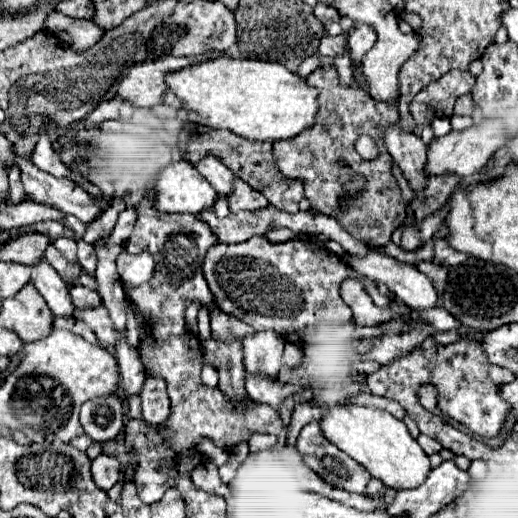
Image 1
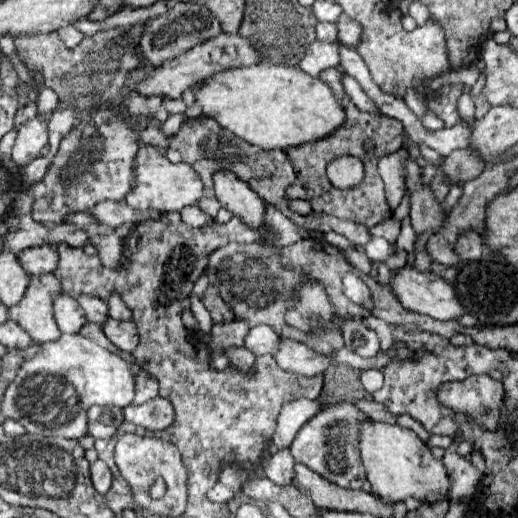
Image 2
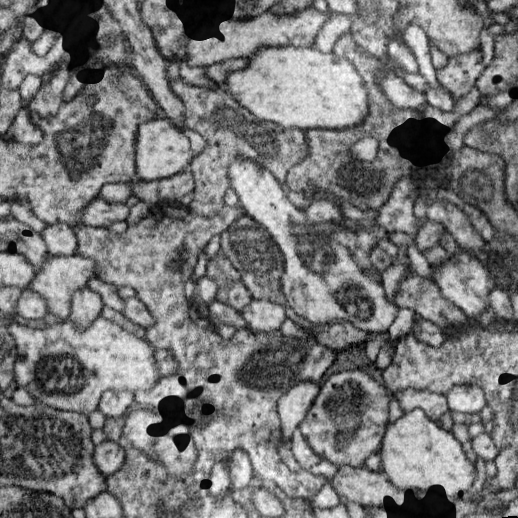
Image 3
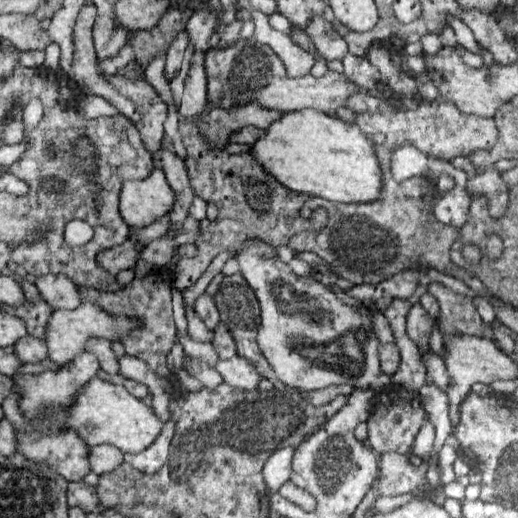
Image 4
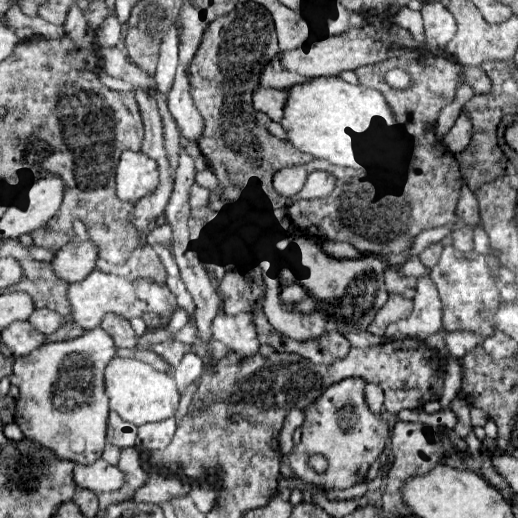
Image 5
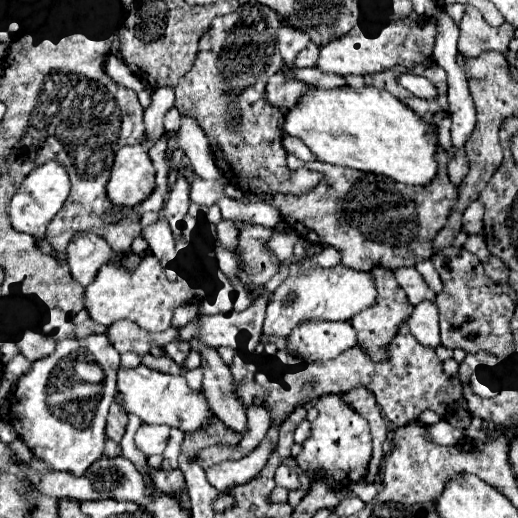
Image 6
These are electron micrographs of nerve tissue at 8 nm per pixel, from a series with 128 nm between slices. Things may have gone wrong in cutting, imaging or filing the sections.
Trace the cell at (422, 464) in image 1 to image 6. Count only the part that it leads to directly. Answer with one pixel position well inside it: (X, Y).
(476, 514)

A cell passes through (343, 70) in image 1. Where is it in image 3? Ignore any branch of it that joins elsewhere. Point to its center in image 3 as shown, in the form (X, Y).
(401, 94)

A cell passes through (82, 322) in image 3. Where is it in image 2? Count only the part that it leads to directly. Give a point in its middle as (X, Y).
(71, 319)

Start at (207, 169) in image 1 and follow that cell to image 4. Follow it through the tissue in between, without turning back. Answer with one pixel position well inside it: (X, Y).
(296, 311)

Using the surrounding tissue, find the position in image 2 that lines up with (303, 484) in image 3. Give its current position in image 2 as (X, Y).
(296, 507)

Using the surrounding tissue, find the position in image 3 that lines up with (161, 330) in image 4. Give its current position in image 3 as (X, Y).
(173, 275)

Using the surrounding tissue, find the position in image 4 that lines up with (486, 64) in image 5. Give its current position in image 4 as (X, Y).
(491, 110)

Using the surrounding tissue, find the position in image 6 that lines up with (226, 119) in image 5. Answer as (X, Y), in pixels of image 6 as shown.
(226, 119)

